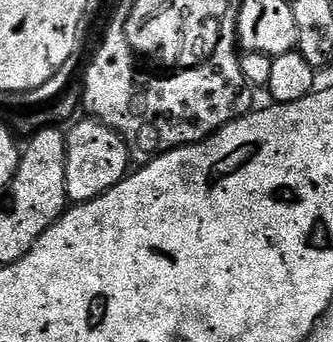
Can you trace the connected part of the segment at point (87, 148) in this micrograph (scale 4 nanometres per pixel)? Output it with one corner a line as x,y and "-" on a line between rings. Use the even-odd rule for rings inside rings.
83,117
80,123
66,128
65,134
65,189
72,204
93,201
101,197
101,193
113,189
113,185
127,178
133,160
125,141
116,131
109,129
97,119

